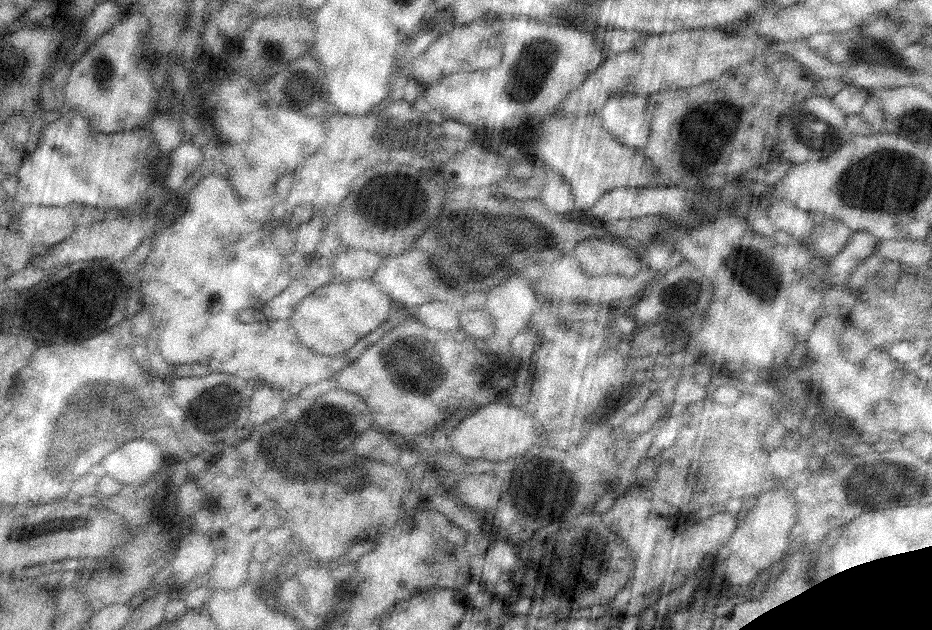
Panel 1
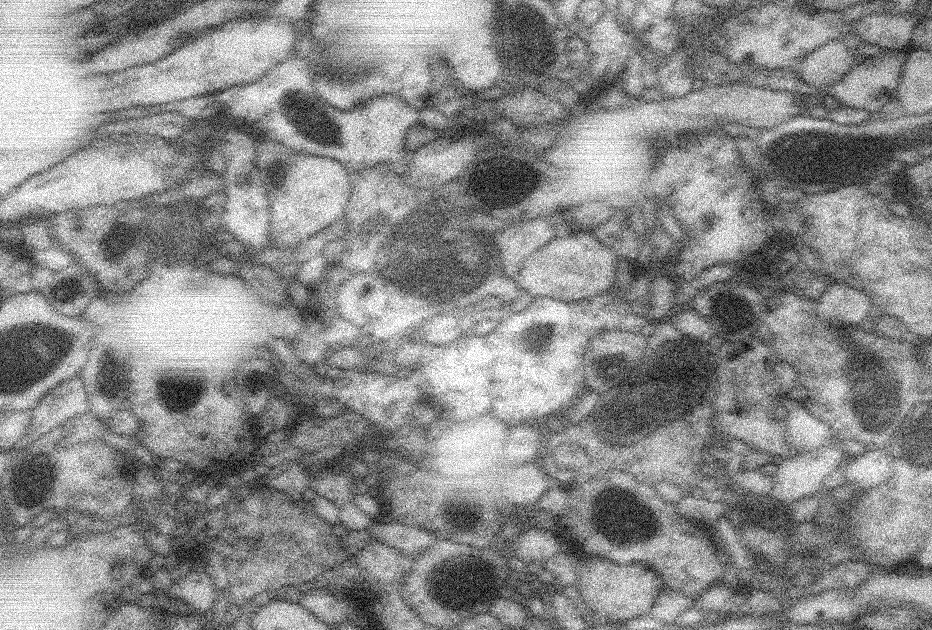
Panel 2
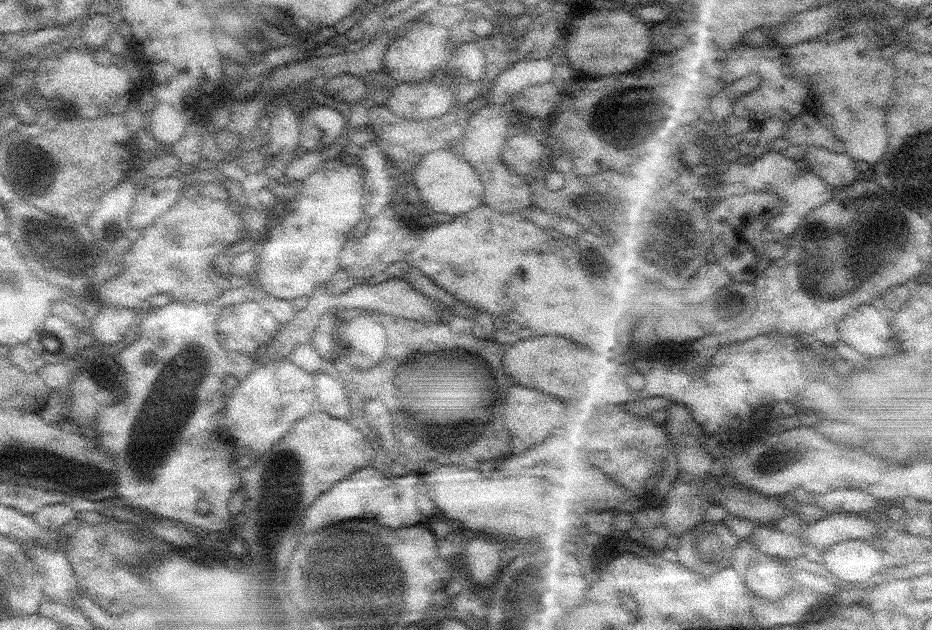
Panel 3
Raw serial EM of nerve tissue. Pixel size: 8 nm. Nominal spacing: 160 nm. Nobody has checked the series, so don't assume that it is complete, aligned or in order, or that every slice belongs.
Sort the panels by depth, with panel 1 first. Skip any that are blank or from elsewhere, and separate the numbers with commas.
1, 2, 3

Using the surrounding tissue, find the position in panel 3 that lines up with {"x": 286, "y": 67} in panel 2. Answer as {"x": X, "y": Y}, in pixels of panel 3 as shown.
{"x": 288, "y": 575}

